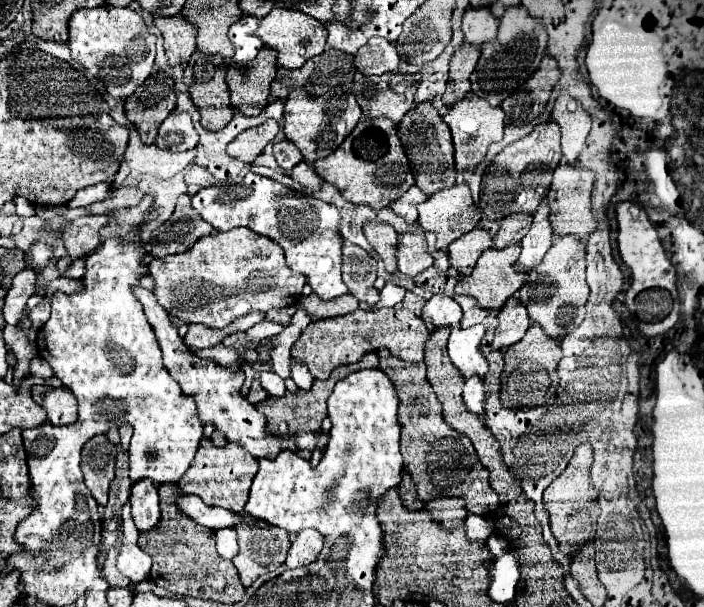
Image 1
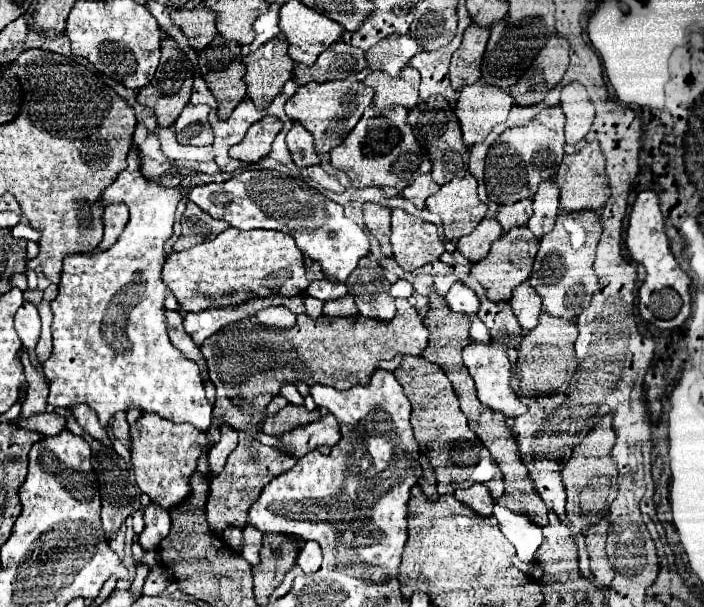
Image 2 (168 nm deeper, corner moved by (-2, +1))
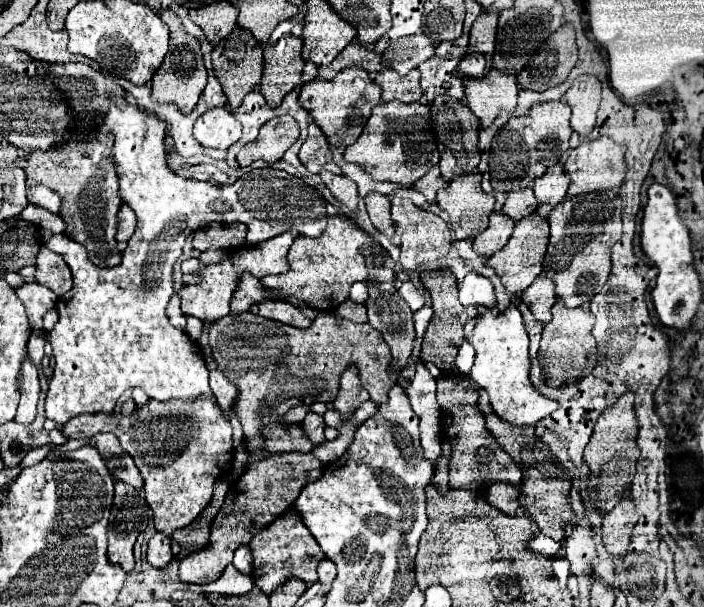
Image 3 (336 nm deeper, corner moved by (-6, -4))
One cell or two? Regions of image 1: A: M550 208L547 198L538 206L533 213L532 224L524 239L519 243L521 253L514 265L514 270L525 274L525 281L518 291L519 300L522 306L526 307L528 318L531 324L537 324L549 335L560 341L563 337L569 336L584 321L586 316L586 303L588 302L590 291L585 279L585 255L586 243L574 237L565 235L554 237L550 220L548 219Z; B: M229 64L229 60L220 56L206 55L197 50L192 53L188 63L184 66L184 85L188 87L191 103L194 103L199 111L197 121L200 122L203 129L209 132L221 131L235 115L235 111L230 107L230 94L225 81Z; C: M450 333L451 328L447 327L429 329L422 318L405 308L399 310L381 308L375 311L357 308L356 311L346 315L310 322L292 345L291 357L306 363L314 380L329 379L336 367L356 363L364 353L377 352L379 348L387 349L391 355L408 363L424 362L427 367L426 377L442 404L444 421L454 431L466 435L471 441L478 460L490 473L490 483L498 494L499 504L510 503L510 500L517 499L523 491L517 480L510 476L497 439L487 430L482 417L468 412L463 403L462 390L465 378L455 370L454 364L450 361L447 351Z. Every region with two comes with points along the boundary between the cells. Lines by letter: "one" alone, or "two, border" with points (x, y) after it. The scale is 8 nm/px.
A: two, border (554, 237), (539, 263), (525, 274)
B: one
C: two, border (431, 329), (423, 348), (423, 361)

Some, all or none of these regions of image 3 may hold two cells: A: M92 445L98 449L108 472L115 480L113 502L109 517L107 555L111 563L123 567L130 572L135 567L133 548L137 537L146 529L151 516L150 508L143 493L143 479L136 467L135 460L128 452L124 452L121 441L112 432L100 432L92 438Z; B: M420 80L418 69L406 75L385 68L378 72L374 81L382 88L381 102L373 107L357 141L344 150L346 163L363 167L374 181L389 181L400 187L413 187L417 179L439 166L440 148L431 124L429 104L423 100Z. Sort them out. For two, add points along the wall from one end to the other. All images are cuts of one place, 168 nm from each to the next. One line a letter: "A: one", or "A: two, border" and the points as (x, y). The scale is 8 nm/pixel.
A: two, border (115, 480), (118, 479), (142, 490)
B: two, border (422, 100), (404, 102), (394, 99), (381, 102)

